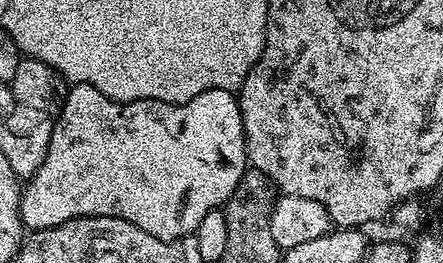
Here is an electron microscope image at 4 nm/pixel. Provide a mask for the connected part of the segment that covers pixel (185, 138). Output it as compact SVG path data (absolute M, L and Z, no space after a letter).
M77 82L69 85L62 108L55 115L50 144L38 172L23 187L20 218L29 231L35 232L75 218L110 216L126 220L142 232L158 236L158 240L175 243L180 240L176 238L195 235L206 212L223 207L249 166L242 112L231 90L198 92L194 100L185 102L115 102L102 96L98 88Z

